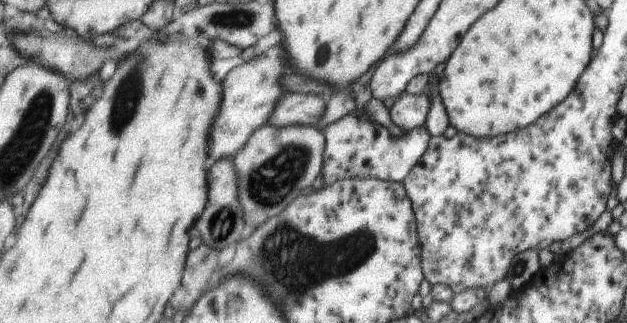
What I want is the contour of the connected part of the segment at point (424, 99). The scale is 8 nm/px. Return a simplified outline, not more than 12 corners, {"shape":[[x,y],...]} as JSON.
{"shape":[[407,92],[392,107],[392,120],[409,131],[425,125],[432,98]]}

